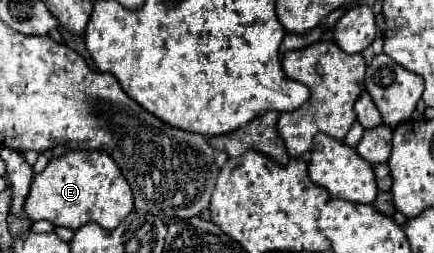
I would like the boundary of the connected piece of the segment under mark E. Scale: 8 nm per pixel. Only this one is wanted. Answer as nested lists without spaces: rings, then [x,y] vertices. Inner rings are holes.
[[[75,150],[51,158],[47,168],[33,176],[23,210],[33,222],[49,220],[55,226],[71,230],[95,222],[111,230],[133,210],[133,196],[127,180],[123,180],[123,174],[107,154],[99,150]]]

